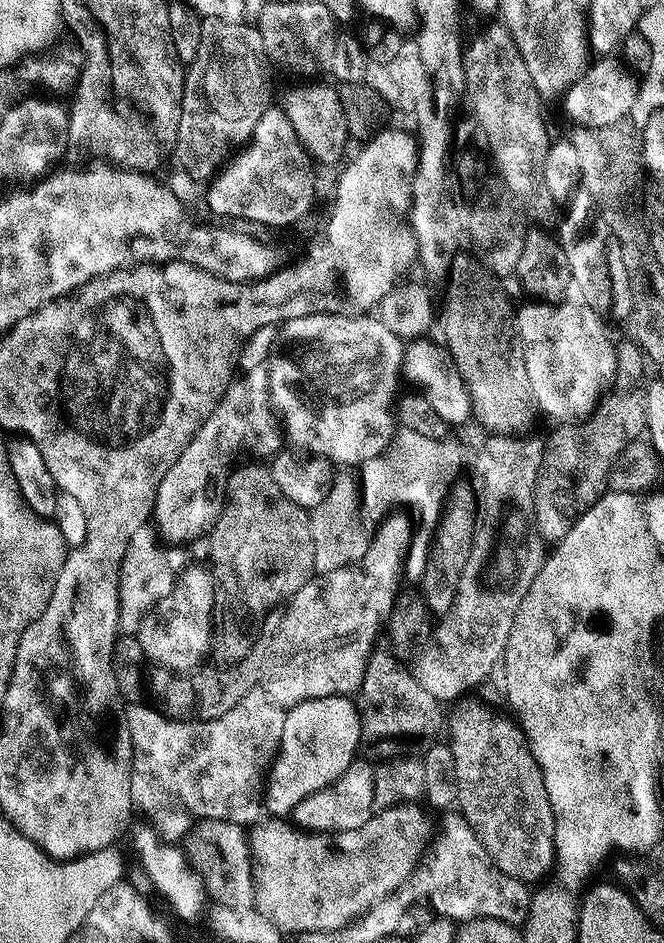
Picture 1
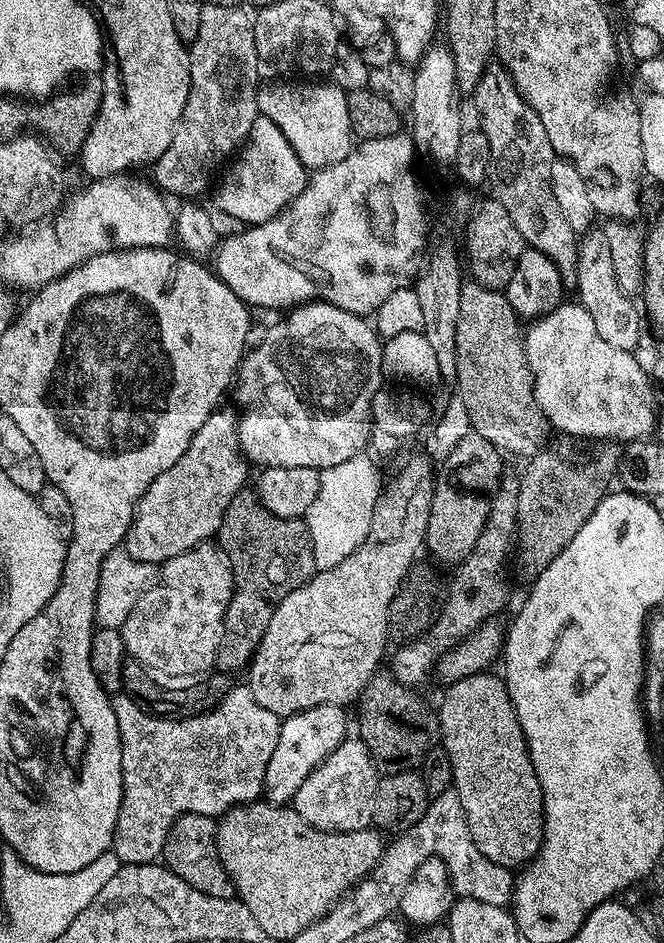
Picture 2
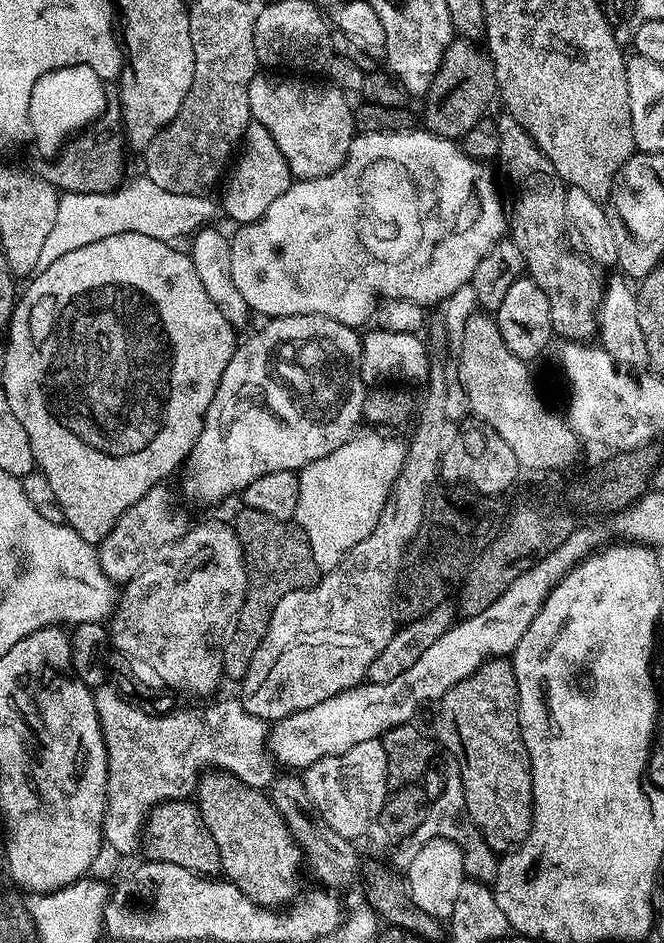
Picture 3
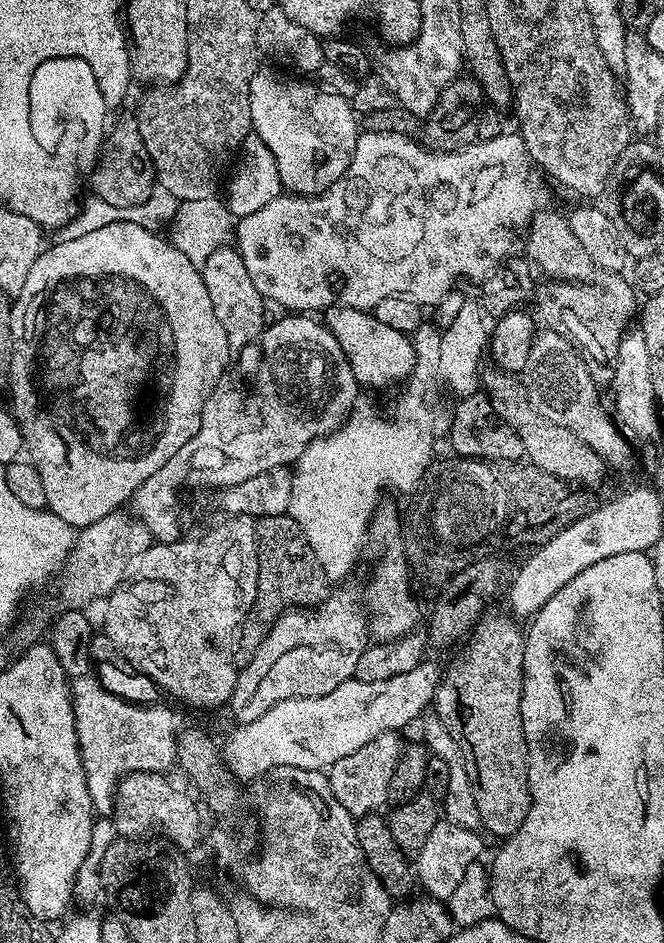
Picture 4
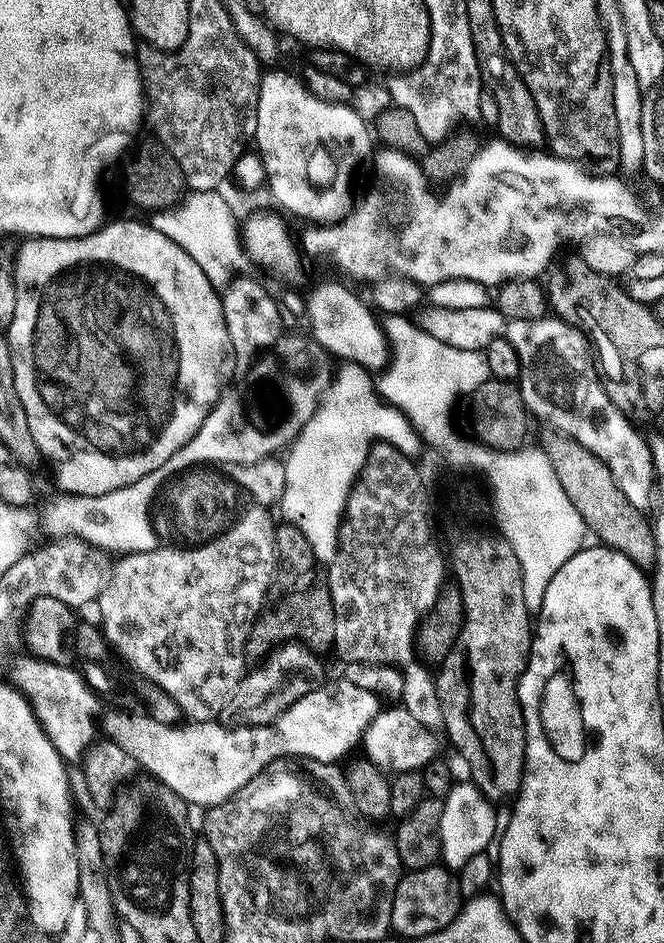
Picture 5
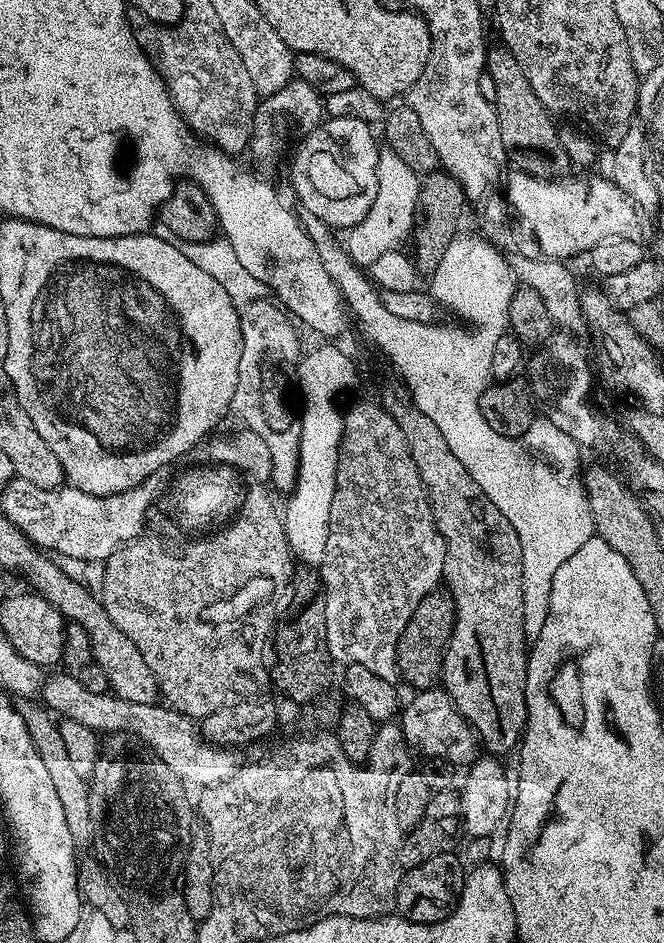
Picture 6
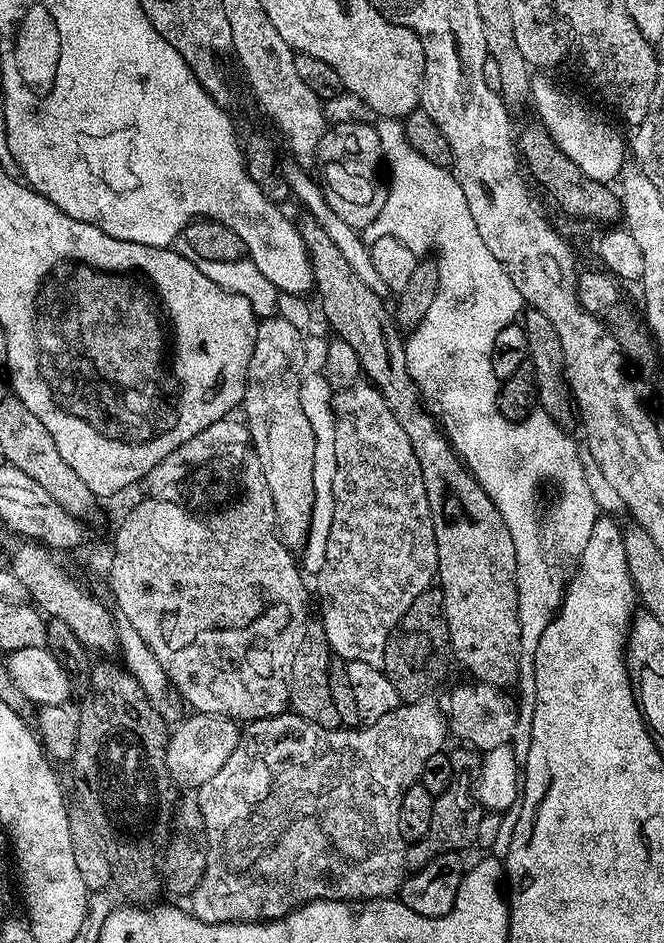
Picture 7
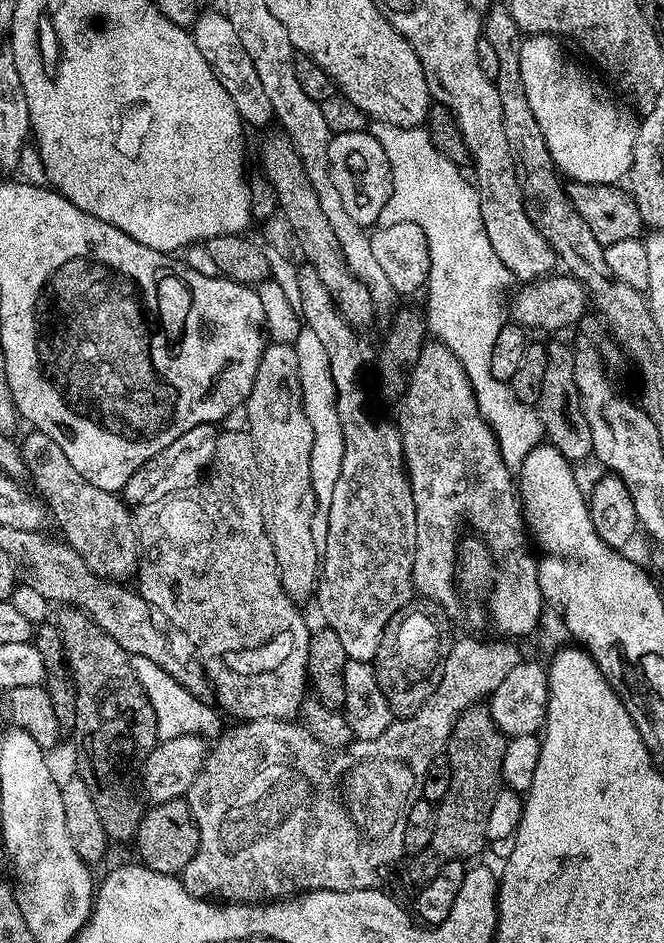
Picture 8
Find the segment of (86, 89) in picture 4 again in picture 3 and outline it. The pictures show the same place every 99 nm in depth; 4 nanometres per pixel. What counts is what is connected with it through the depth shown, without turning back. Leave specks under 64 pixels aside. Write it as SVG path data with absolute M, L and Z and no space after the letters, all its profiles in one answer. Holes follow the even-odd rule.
M75 64L74 66L53 66L41 76L36 76L32 83L32 92L28 92L28 105L24 120L30 126L42 124L44 136L40 132L28 131L24 135L25 145L36 143L41 157L52 158L65 143L77 133L84 131L89 124L100 117L107 106L106 81L94 74L90 66Z

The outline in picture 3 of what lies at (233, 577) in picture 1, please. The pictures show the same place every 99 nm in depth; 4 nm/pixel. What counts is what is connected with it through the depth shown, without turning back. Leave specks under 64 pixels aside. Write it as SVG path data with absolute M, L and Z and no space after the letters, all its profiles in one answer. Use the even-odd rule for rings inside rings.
M241 507L239 511L234 519L234 527L244 551L248 589L236 619L236 628L222 654L224 676L236 680L235 682L243 681L250 666L250 658L254 658L254 650L258 650L262 638L266 638L274 606L278 606L278 602L294 590L312 588L319 584L322 575L318 562L314 562L314 550L310 550L310 542L299 524L270 518L270 514L261 514L259 510Z

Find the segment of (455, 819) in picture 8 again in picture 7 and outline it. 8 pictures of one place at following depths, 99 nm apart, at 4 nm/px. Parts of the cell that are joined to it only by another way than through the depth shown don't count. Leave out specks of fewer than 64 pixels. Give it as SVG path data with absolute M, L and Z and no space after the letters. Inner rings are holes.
M460 746L457 752L451 753L452 781L442 795L433 799L433 818L429 832L416 843L409 843L404 854L404 863L409 869L415 870L427 864L436 856L447 852L463 853L464 848L473 847L478 838L478 822L482 822L485 809L481 807L474 787L474 777L480 771L481 753L468 746Z

